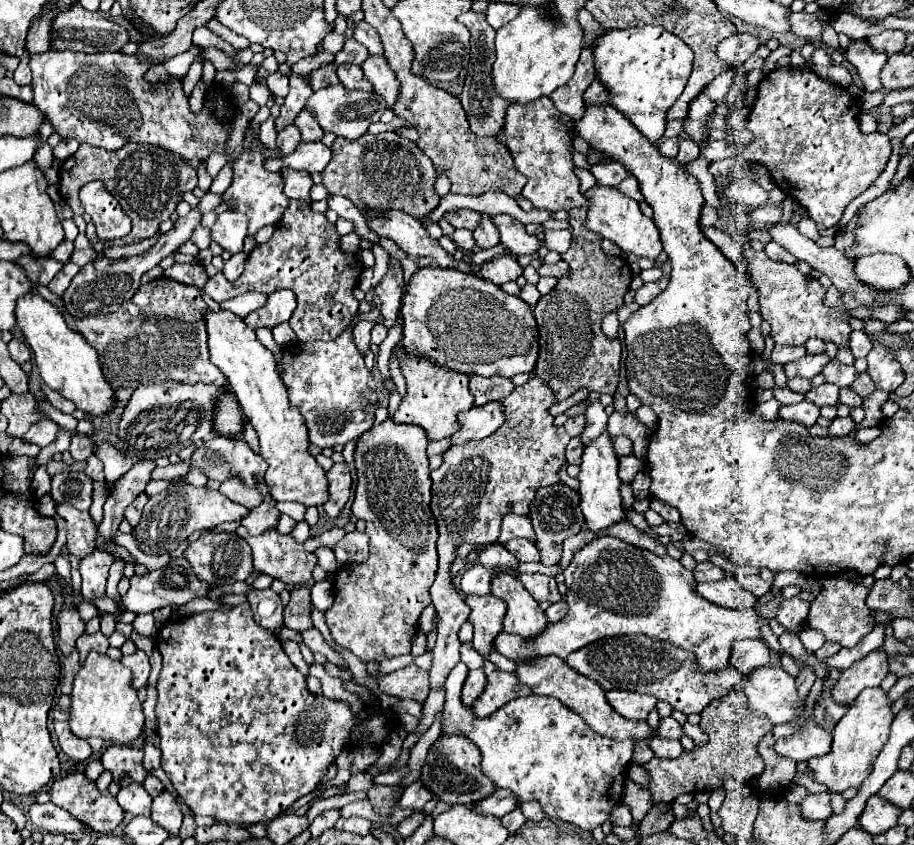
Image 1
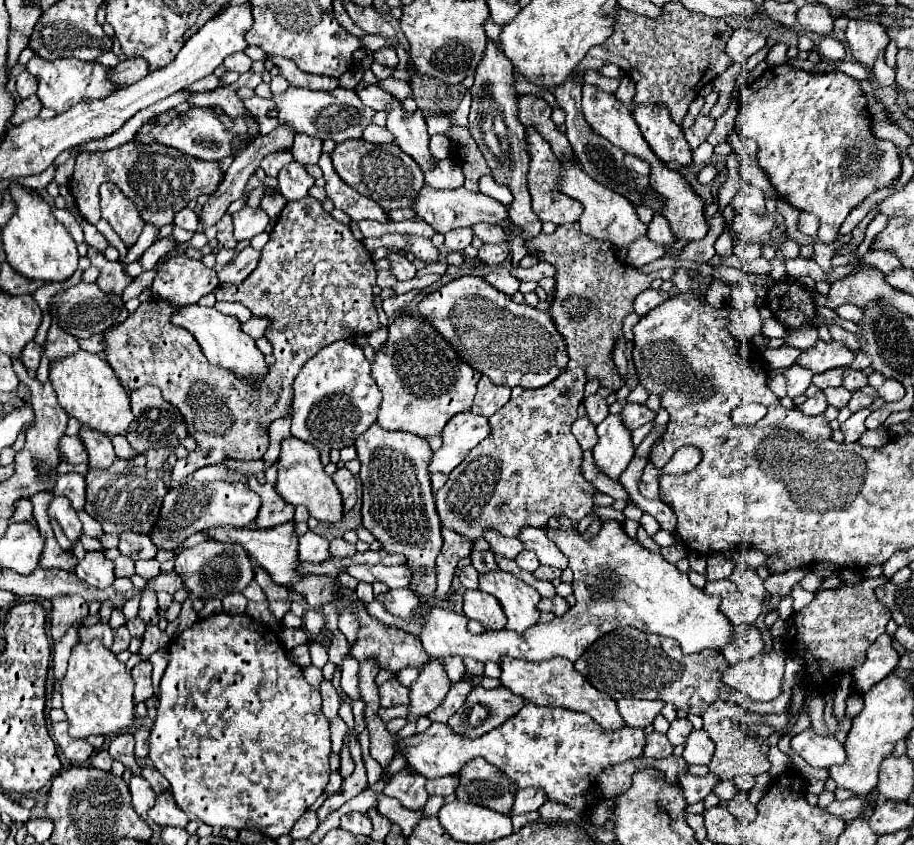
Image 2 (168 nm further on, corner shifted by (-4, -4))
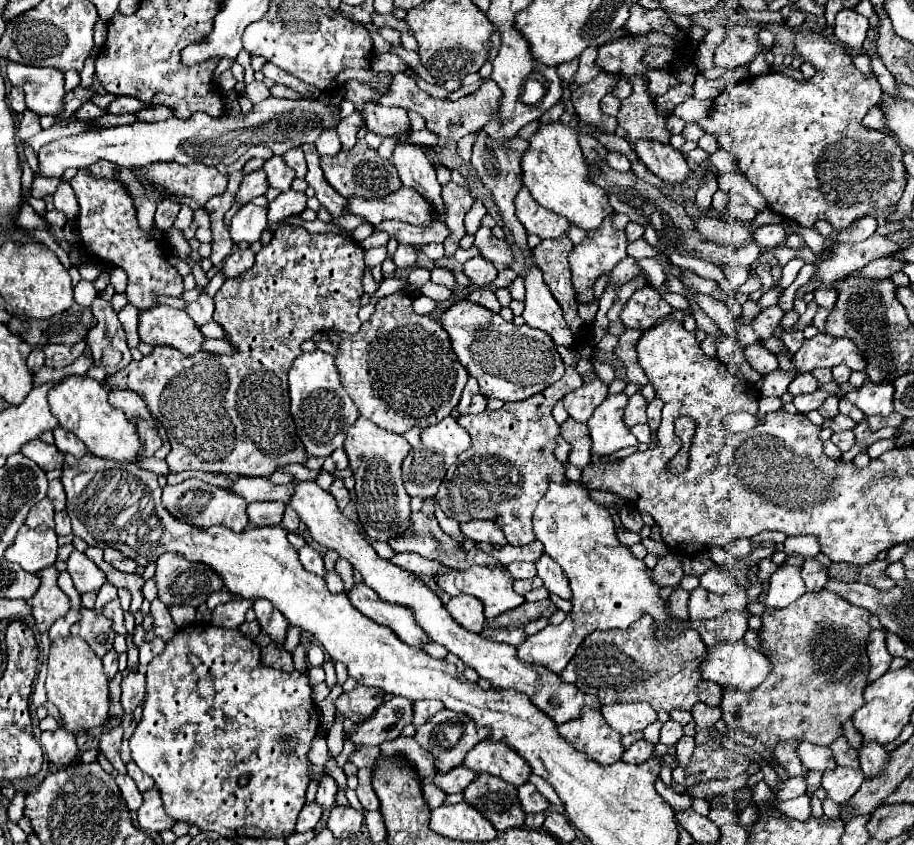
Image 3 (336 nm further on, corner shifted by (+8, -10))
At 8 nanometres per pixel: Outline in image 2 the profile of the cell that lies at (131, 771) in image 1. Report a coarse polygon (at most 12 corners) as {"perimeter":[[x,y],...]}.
{"perimeter":[[123,732],[109,744],[113,760],[141,774],[133,754],[133,734]]}

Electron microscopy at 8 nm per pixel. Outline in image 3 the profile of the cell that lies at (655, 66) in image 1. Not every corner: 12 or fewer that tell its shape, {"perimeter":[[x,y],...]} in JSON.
{"perimeter":[[633,140],[639,160],[673,184],[689,176],[683,154],[657,140]]}

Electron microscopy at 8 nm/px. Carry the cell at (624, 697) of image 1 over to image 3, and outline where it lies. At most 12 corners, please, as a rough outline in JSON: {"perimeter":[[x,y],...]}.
{"perimeter":[[647,702],[607,704],[601,714],[623,736],[657,720]]}

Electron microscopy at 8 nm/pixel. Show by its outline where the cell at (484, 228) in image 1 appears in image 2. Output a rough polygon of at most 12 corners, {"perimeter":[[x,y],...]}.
{"perimeter":[[483,244],[477,258],[499,266],[509,256],[507,244]]}

